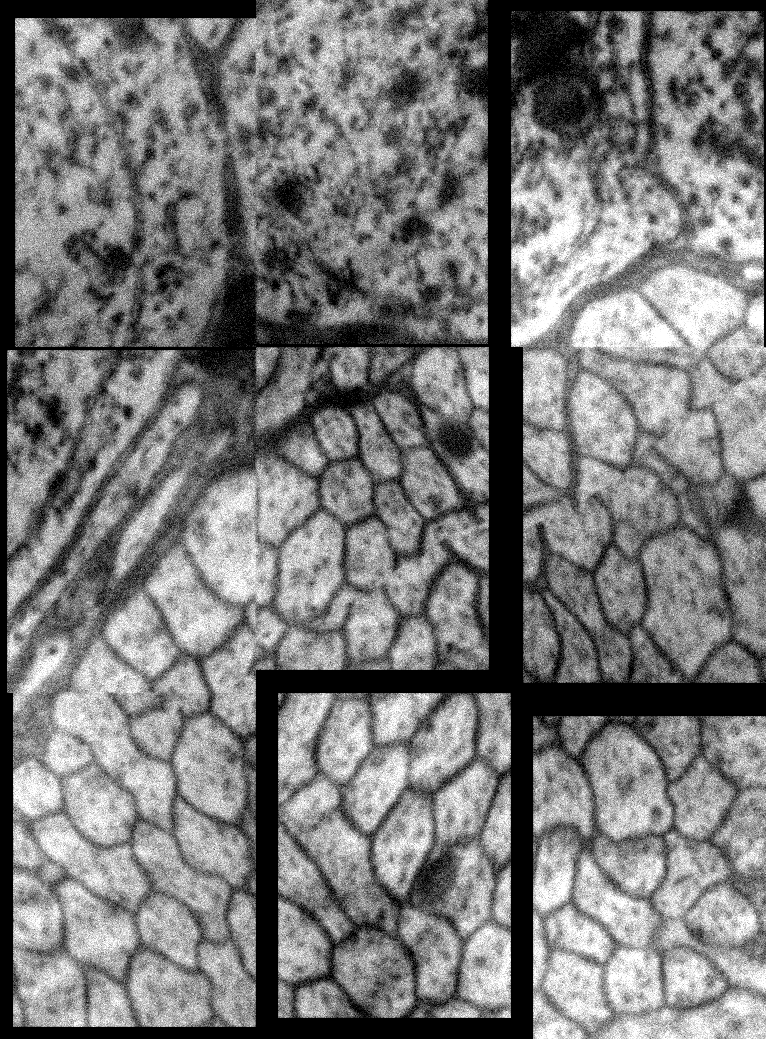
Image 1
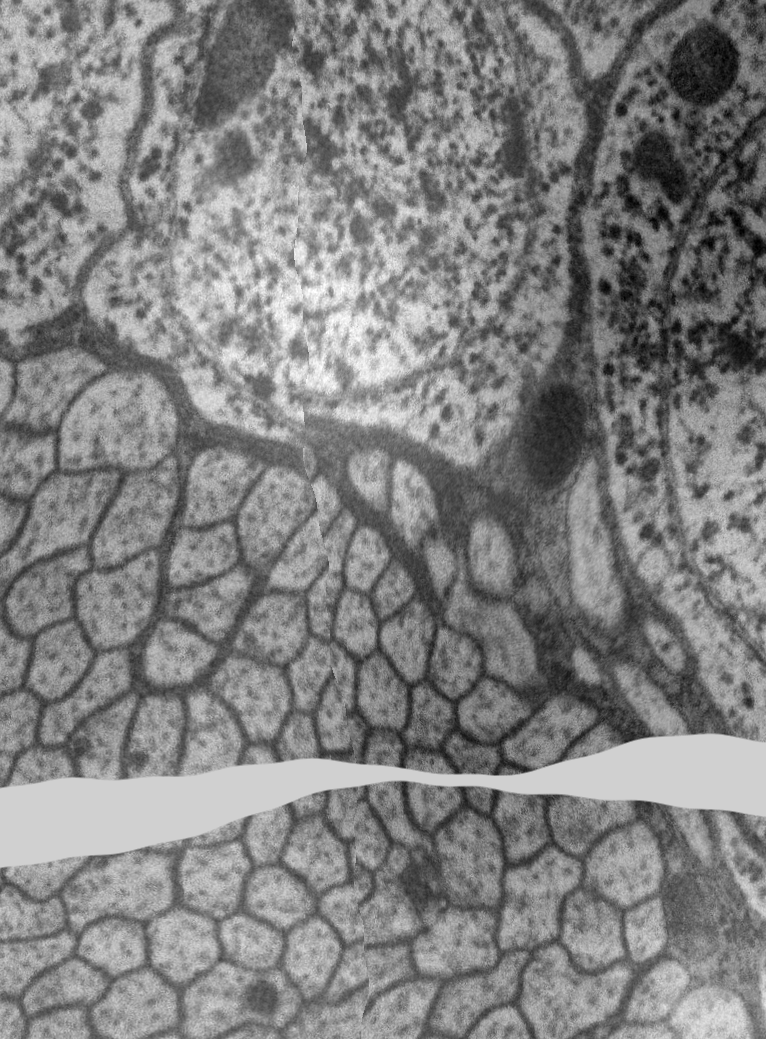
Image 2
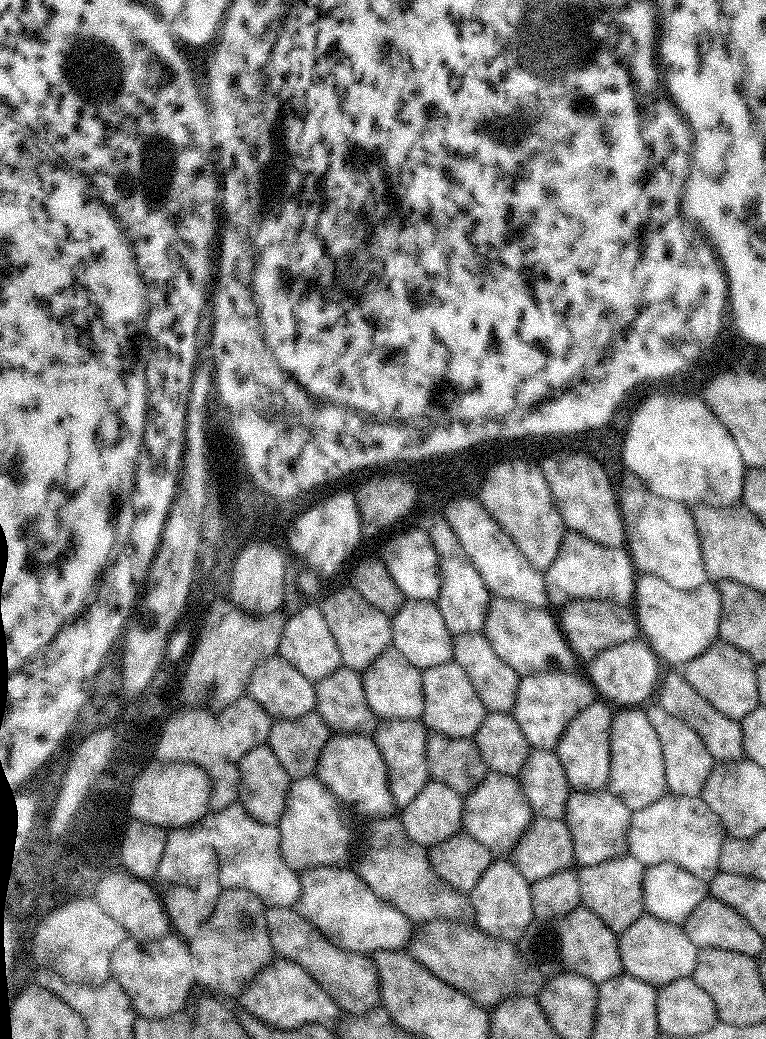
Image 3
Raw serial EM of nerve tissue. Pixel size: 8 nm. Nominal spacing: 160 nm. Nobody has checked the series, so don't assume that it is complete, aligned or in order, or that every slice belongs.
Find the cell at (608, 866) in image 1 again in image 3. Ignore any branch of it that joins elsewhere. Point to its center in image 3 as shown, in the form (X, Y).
(764, 859)

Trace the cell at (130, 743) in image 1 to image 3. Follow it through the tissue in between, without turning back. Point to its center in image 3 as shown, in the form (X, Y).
(248, 853)

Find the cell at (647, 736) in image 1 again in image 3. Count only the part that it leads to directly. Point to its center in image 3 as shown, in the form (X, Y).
(765, 744)

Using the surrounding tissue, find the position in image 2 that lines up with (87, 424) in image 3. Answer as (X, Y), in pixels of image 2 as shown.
(742, 444)

